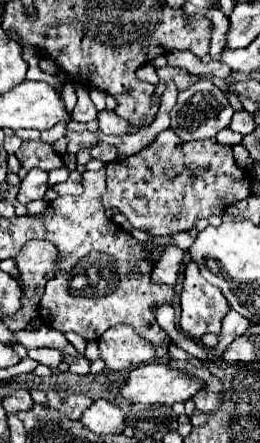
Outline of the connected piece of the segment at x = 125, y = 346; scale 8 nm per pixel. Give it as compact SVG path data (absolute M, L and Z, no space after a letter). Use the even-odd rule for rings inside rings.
M119 324L105 330L99 338L99 354L109 370L131 370L137 364L151 362L155 358L153 346L137 336L131 326Z

